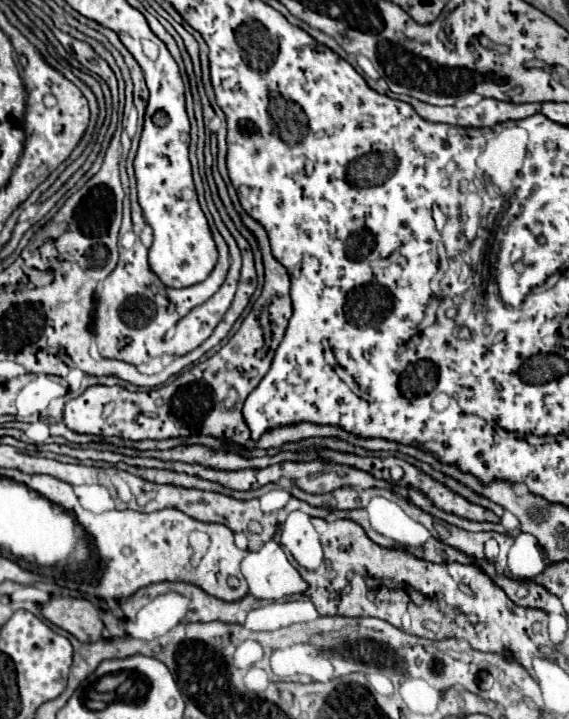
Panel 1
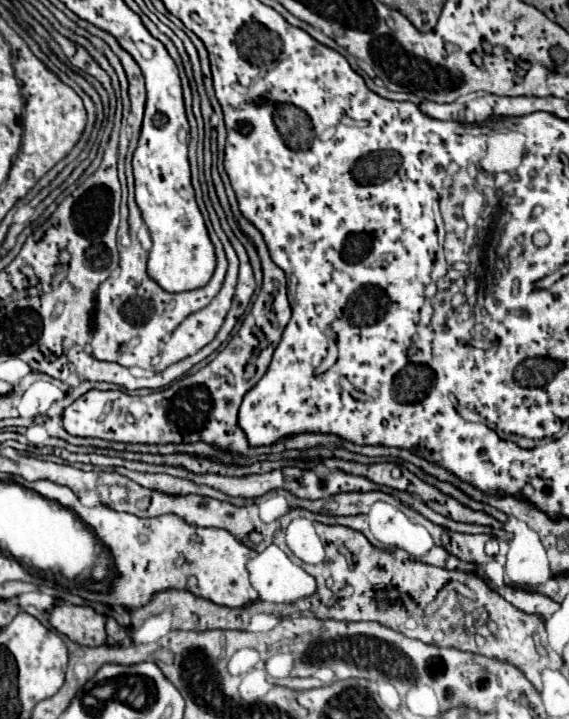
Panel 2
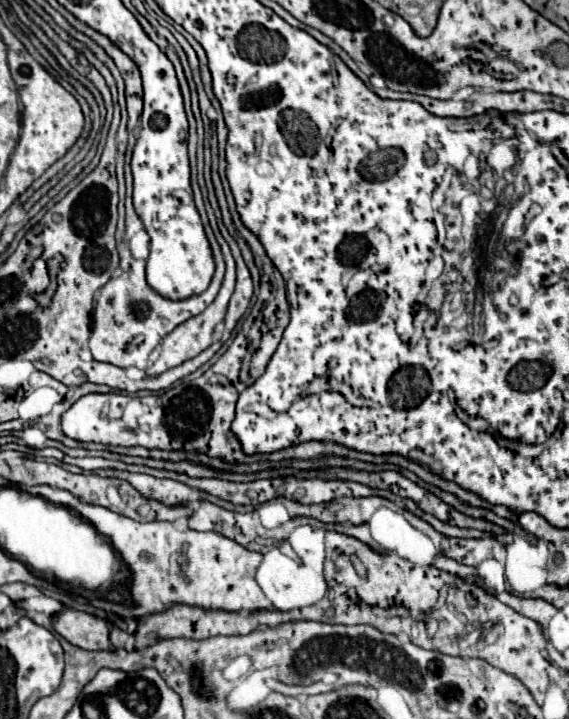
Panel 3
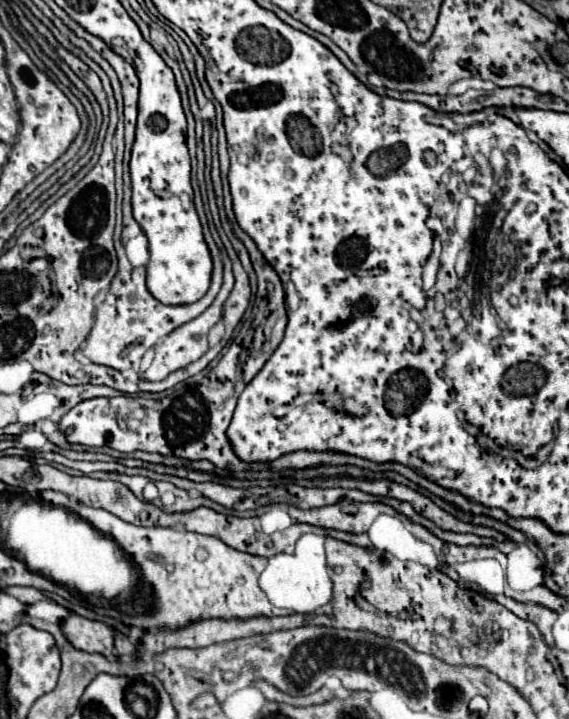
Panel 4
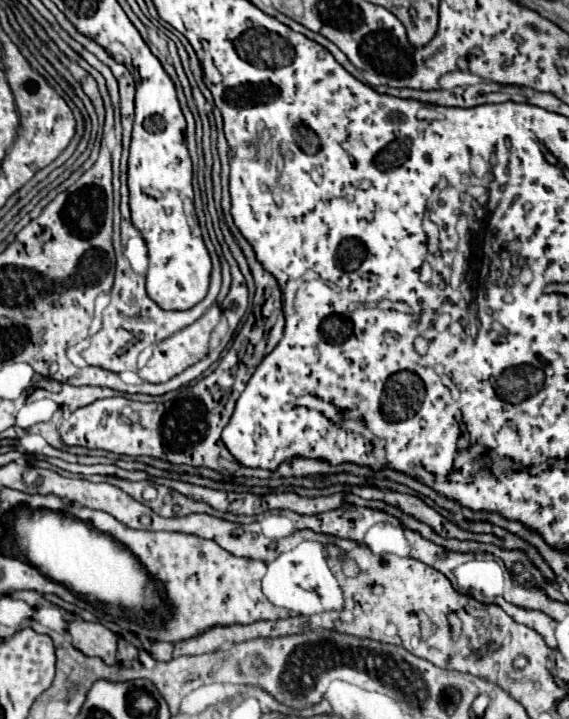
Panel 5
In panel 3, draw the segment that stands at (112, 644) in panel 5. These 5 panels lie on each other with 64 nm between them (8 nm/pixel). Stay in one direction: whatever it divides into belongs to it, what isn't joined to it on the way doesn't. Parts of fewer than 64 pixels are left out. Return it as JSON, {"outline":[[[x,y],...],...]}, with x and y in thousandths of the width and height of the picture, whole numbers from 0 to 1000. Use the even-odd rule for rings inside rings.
{"outline":[[[112,846],[91,857],[95,876],[112,885],[123,896],[148,904],[193,904],[190,868],[155,851]]]}

